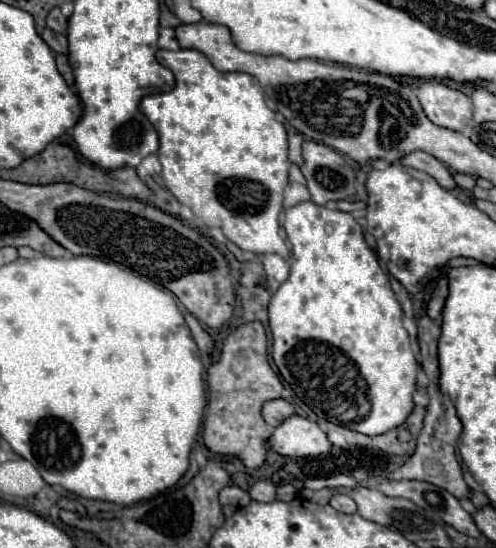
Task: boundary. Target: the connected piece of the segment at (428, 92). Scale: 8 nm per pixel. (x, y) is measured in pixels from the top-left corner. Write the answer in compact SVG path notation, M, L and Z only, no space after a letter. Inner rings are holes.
M426 81L418 89L418 101L434 125L462 131L472 123L472 99L444 83Z

